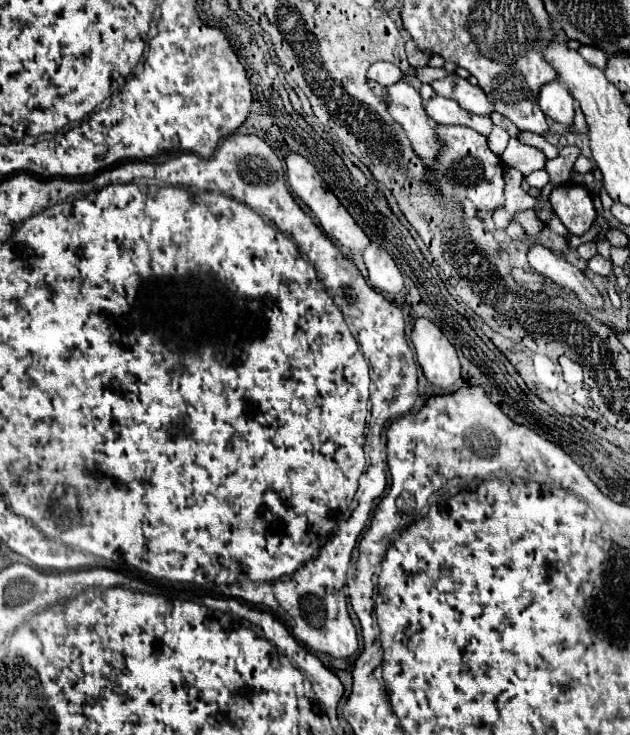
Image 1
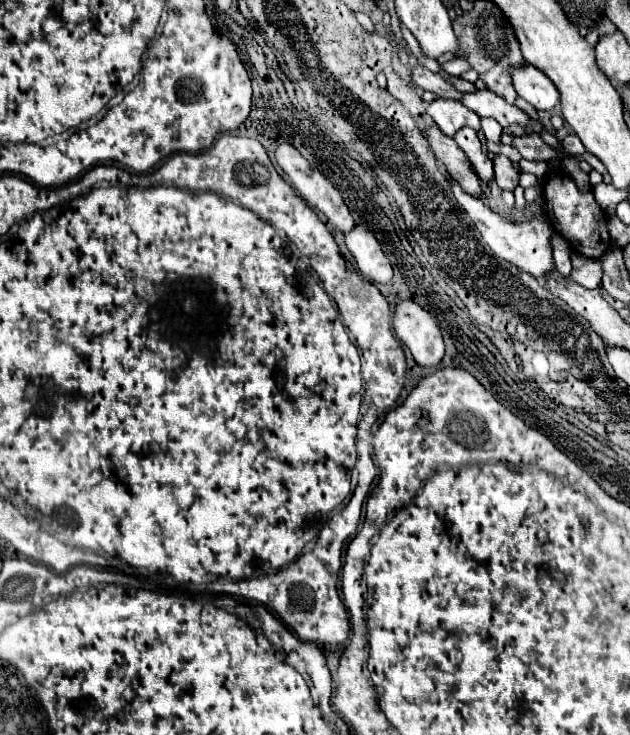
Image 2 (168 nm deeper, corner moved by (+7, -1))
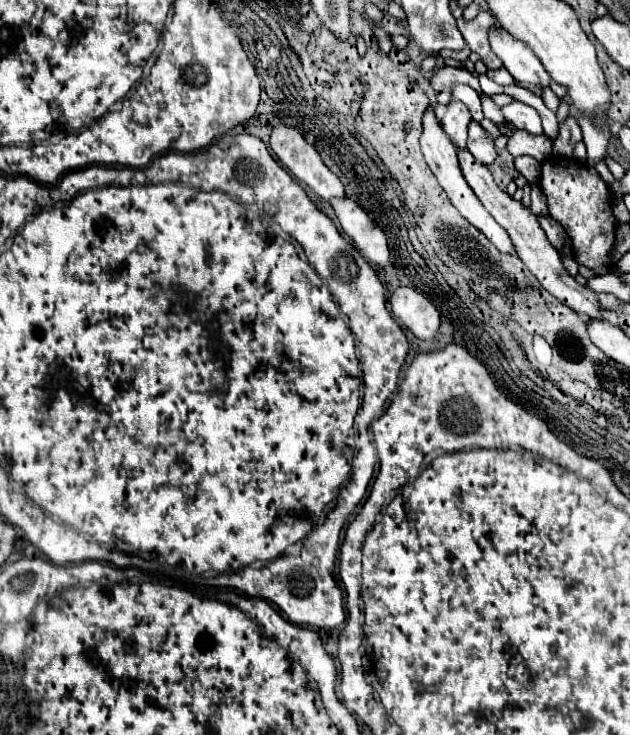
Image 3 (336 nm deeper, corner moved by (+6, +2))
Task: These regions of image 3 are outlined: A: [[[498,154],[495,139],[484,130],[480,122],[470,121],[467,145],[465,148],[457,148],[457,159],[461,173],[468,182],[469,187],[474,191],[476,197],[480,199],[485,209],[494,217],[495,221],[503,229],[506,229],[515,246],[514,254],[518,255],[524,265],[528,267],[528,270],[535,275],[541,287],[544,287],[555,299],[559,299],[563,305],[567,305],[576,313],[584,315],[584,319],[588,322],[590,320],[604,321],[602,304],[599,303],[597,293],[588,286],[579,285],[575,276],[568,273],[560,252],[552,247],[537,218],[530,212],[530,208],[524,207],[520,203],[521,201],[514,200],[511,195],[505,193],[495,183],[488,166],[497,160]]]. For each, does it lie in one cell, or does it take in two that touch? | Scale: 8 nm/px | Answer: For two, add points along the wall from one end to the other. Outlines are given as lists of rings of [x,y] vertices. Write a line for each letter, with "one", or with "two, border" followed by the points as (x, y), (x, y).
A: two, border (465, 147), (479, 162), (487, 166)

